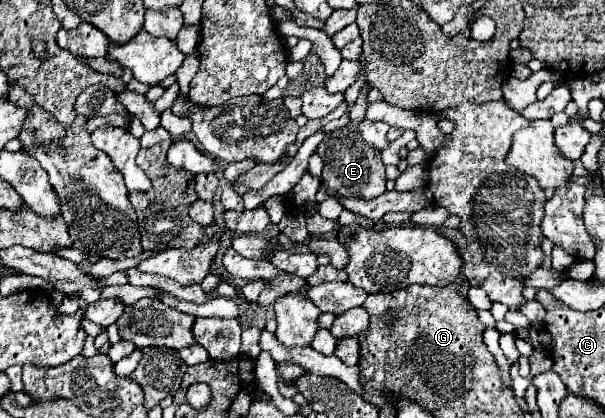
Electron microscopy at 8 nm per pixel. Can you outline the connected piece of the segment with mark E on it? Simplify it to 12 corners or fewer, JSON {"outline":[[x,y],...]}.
{"outline":[[357,129],[327,133],[321,181],[339,197],[379,197],[381,155]]}

